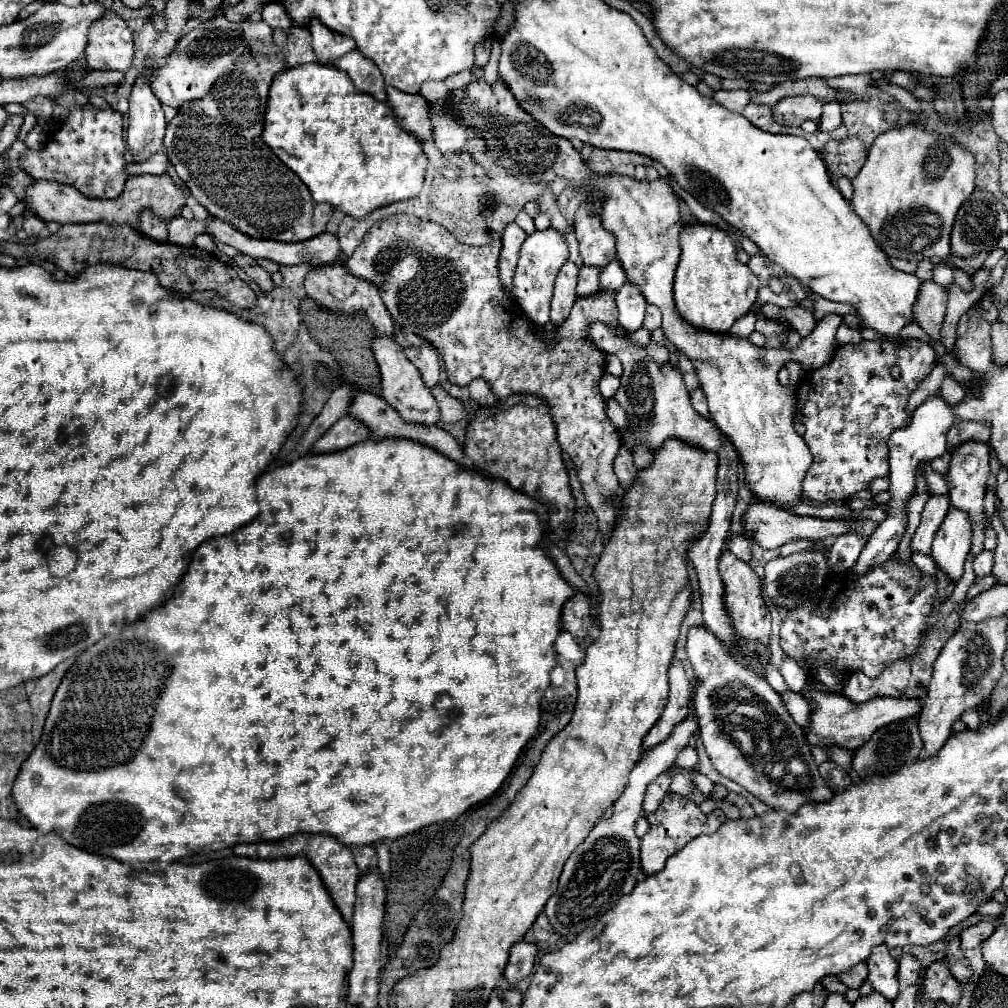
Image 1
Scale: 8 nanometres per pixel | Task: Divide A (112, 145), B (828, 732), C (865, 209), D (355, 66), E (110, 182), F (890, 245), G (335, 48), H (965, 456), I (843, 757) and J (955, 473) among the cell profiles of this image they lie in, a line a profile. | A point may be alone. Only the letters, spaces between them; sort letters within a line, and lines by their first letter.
A E
B
C F
D
G
H J
I

